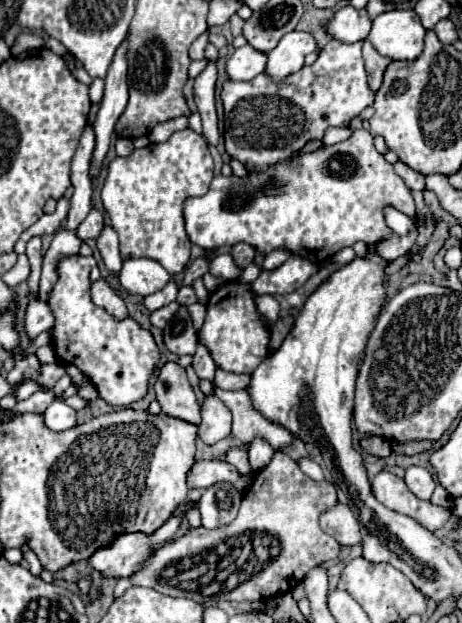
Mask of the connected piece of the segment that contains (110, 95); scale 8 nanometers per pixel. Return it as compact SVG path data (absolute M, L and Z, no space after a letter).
M124 40L118 46L114 60L112 60L108 74L106 74L104 98L100 102L100 110L98 110L98 116L94 120L96 150L94 150L94 158L92 158L92 176L98 176L98 166L108 152L110 138L114 136L114 124L128 104L128 84L126 84L128 62L126 62L126 54L128 54L128 40Z

